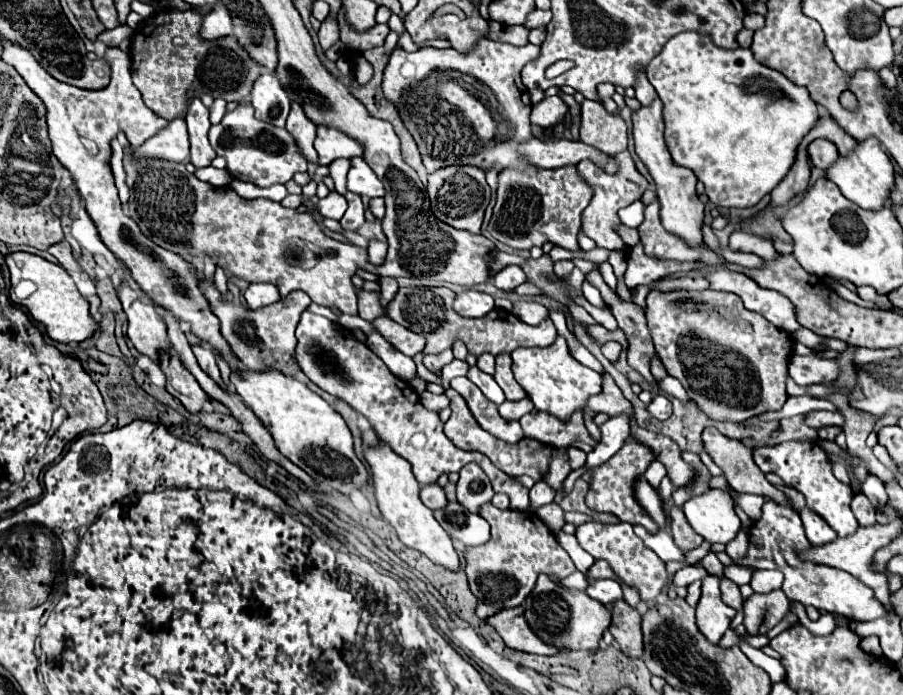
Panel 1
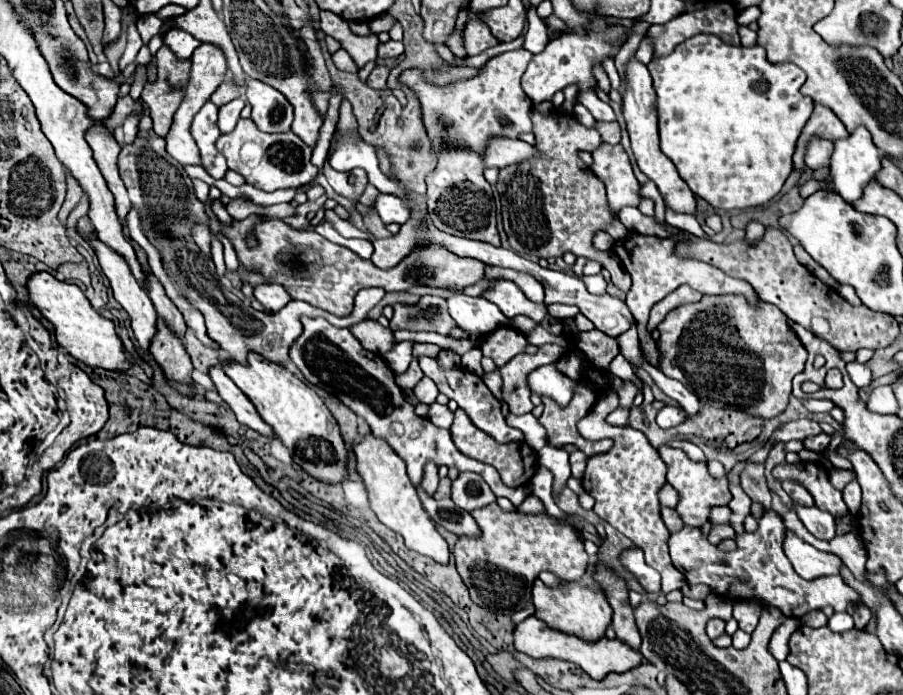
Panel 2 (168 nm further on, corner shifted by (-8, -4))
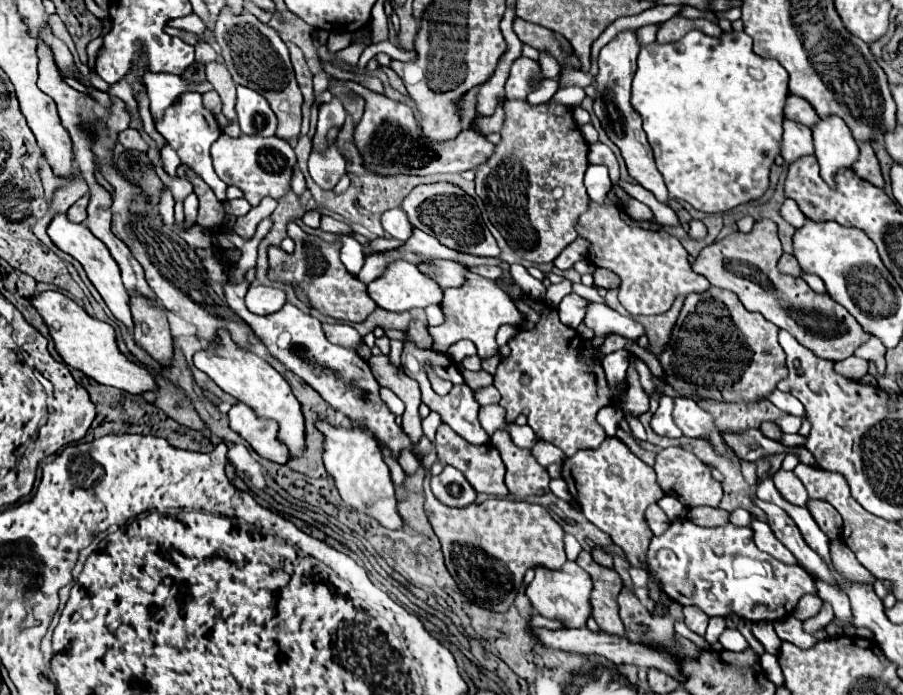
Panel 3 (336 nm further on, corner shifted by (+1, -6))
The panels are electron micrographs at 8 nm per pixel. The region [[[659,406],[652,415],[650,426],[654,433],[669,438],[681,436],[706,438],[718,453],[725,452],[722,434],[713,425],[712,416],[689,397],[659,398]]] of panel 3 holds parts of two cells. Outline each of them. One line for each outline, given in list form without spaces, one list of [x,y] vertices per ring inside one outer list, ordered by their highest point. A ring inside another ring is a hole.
[[[662,396],[659,398],[659,406],[656,413],[652,415],[650,426],[654,433],[669,438],[680,438],[683,436],[673,421],[673,399],[672,397]]]
[[[685,396],[674,397],[673,403],[673,421],[681,429],[683,436],[706,438],[718,453],[725,452],[726,444],[723,442],[722,434],[715,429],[712,416],[702,409],[699,403]]]

